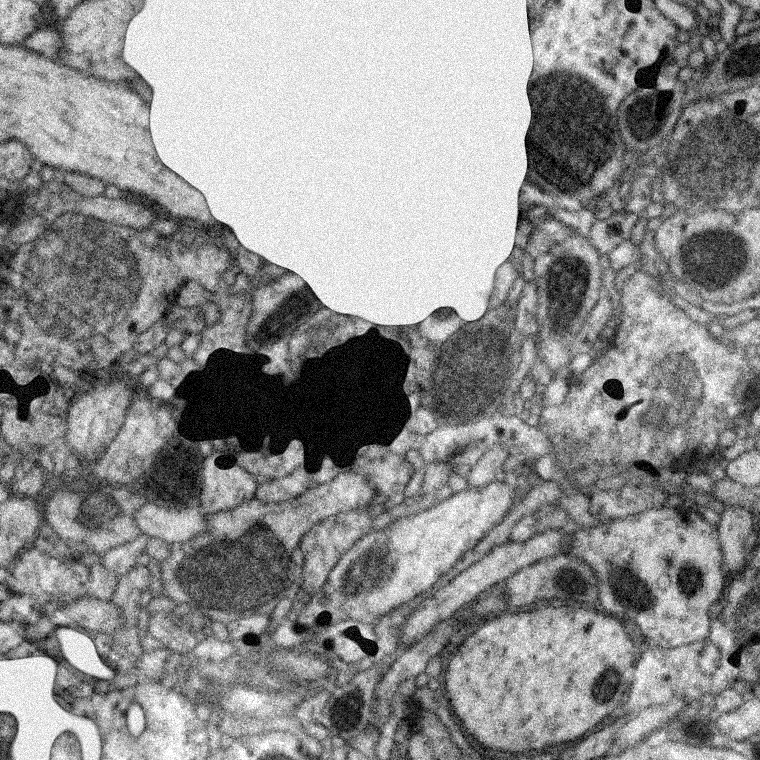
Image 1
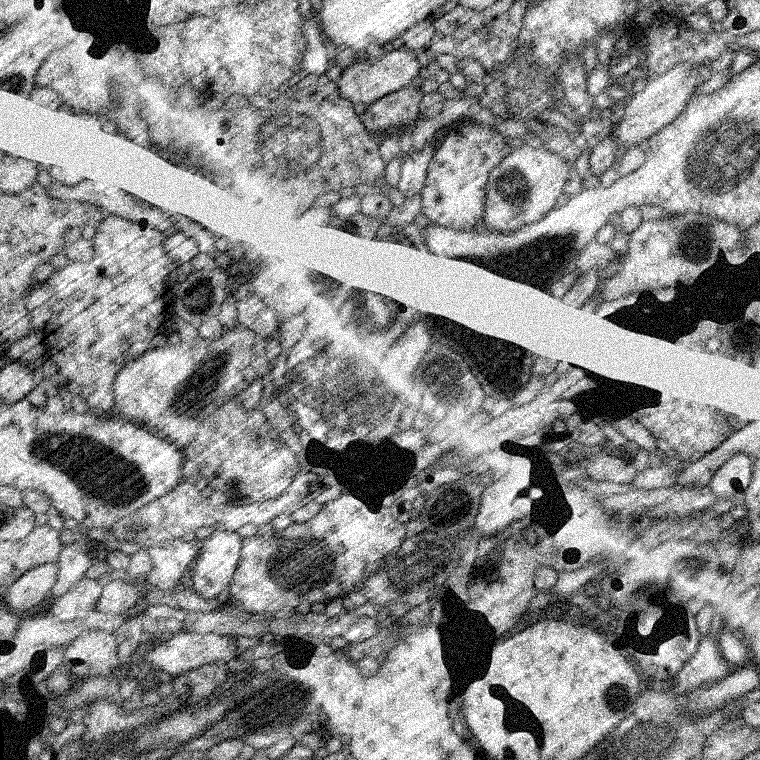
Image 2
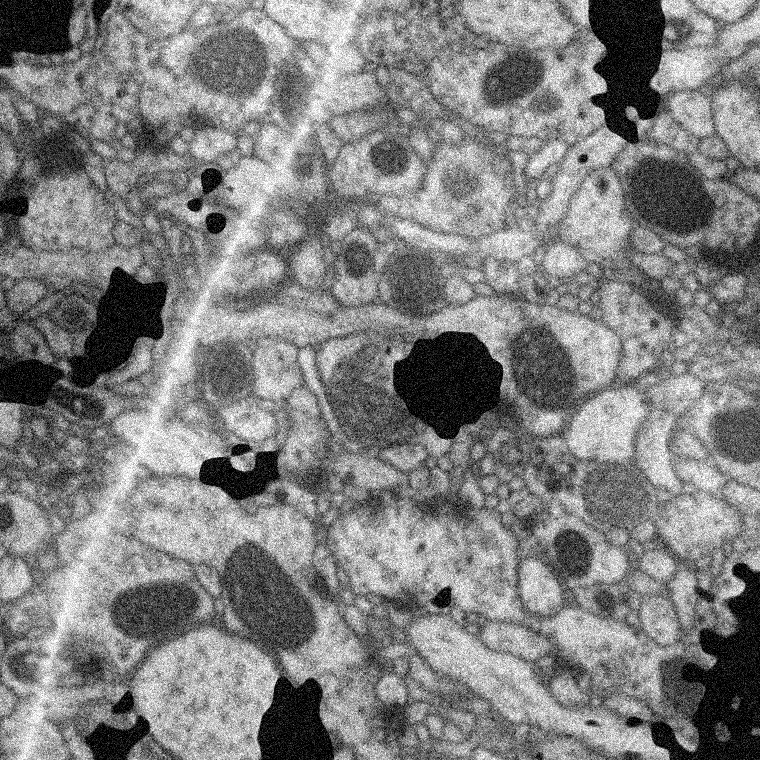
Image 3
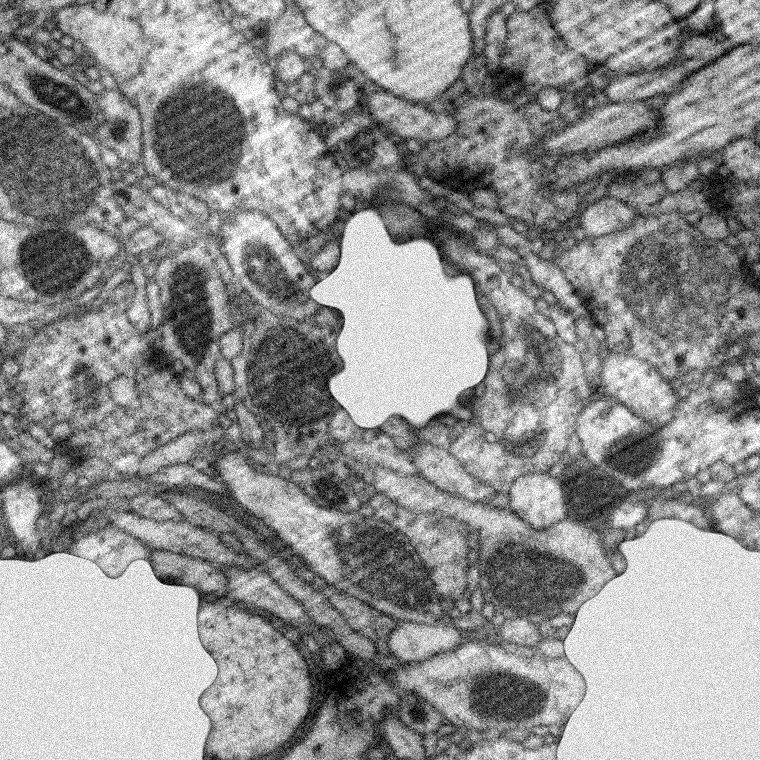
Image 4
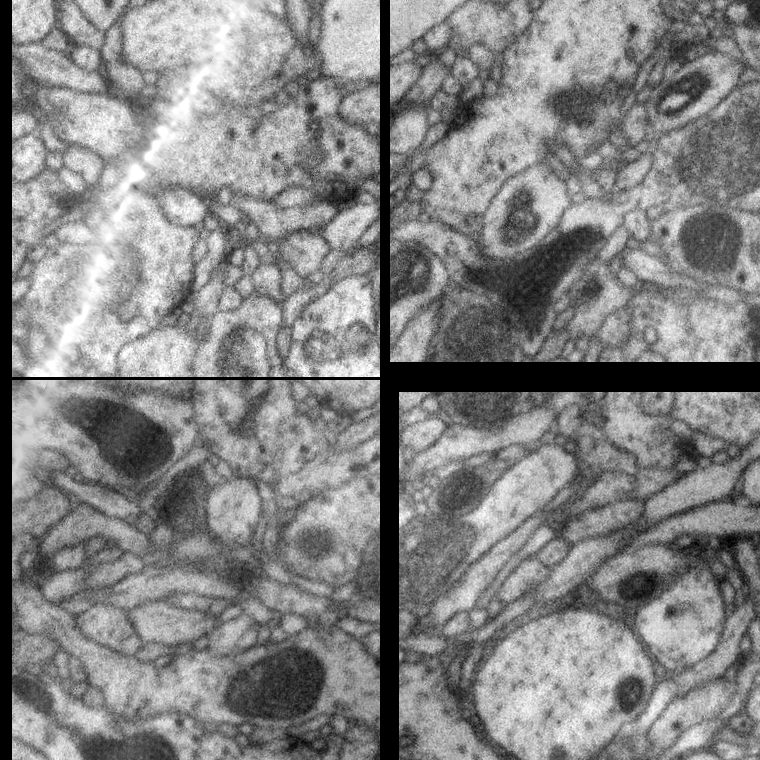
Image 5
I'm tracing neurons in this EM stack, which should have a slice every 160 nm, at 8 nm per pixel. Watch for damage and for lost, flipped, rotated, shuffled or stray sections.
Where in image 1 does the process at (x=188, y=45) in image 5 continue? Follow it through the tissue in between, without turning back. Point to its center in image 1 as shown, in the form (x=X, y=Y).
(x=119, y=36)

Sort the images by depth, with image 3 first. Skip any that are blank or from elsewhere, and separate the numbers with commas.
3, 2, 5, 4, 1

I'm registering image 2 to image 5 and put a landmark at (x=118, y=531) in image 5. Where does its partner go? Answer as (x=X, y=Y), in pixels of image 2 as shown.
(x=101, y=568)

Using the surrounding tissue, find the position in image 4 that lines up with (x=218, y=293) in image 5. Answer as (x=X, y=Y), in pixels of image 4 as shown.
(x=556, y=304)

